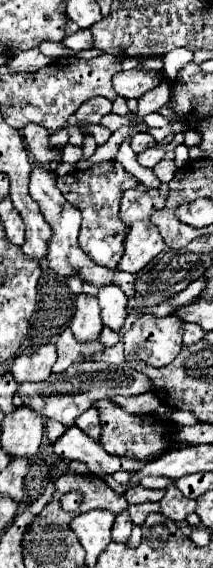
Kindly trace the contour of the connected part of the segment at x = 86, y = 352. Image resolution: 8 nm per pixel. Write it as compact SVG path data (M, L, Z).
M66 327L54 341L58 351L58 363L54 365L54 373L64 373L70 365L74 363L84 363L92 361L92 357L100 351L104 351L104 345L100 341L88 341L88 343L78 343L74 339L74 333L70 327Z

